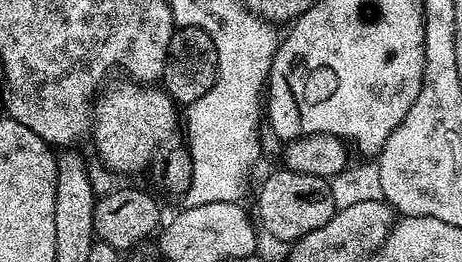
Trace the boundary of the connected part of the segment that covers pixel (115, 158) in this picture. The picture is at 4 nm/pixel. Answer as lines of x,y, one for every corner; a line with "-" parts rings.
123,79
95,98
90,141
96,144
103,168
113,174
140,173
176,133
177,106
163,88

